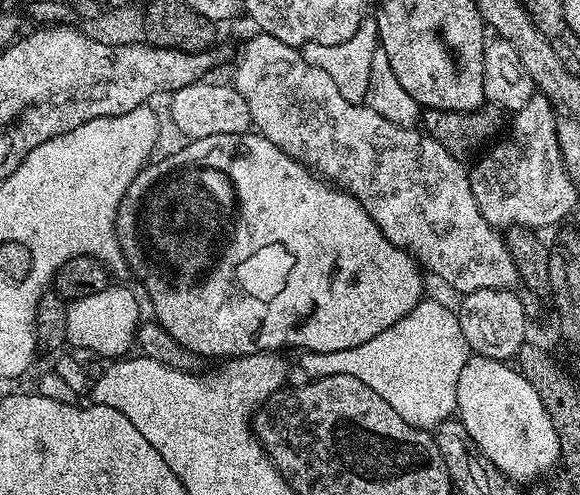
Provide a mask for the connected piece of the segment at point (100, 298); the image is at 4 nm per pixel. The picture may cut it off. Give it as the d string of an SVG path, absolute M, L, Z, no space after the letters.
M112 284L104 292L95 292L92 296L75 298L68 305L67 343L79 346L90 354L99 354L102 358L118 358L126 354L136 342L140 325L138 318L138 298L126 286Z

